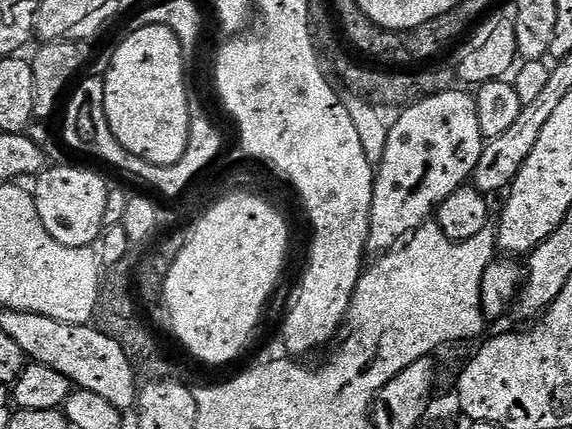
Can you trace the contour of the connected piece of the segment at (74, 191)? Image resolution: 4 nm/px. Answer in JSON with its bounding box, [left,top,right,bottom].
[33,165,109,249]

